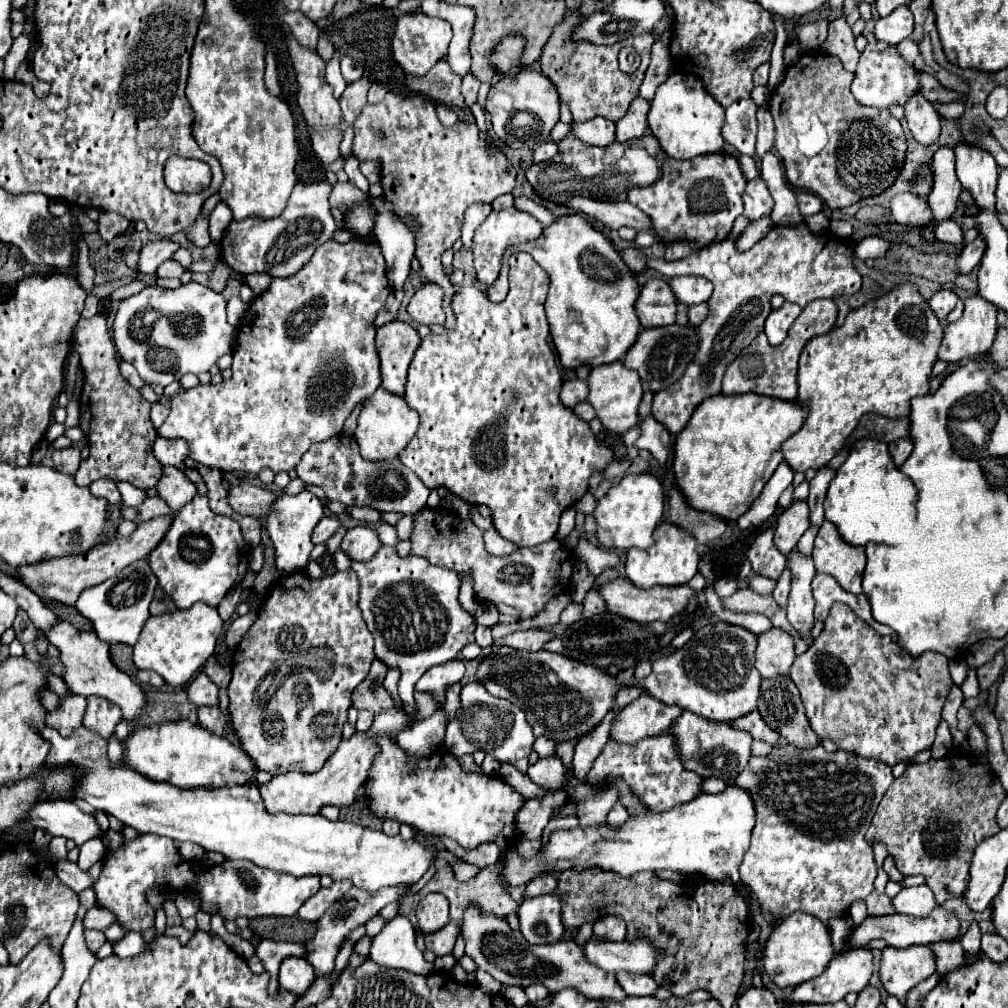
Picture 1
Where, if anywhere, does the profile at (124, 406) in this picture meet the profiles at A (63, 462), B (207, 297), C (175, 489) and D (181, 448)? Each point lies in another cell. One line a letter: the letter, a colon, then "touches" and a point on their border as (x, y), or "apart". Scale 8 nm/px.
A: touches (77, 468)
B: touches (116, 348)
C: touches (160, 476)
D: touches (153, 454)

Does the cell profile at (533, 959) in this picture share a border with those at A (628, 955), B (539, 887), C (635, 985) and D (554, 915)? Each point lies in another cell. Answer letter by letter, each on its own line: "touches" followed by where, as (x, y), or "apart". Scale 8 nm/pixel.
A: touches (594, 963)
B: apart
C: touches (620, 985)
D: touches (536, 943)

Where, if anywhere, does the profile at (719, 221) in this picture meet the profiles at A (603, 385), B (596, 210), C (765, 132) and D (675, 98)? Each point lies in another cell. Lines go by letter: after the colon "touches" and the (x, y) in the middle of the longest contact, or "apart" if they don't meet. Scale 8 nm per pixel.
A: apart
B: touches (642, 212)
C: apart
D: touches (694, 157)

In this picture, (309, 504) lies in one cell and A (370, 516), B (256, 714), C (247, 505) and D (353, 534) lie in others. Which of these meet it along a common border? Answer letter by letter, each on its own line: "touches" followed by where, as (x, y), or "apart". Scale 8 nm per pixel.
A: apart
B: touches (293, 572)
C: touches (270, 507)
D: apart

